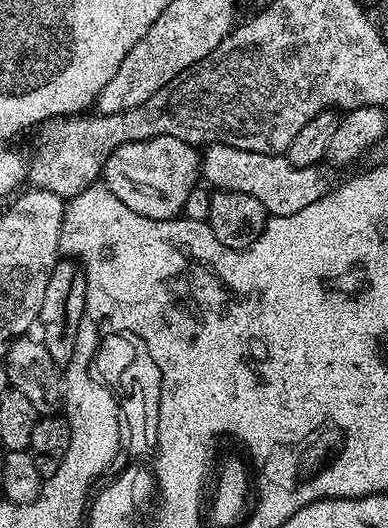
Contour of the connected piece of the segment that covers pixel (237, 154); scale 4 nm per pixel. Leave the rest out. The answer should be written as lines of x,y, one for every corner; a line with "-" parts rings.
210,145
203,150
199,160
199,172
213,190
252,195
262,203
266,213
274,217
294,215
294,211
308,209
310,203
323,201
324,196
333,188
332,177
327,173
327,168
320,165
294,167
287,156
275,153
242,151
242,147
229,145

